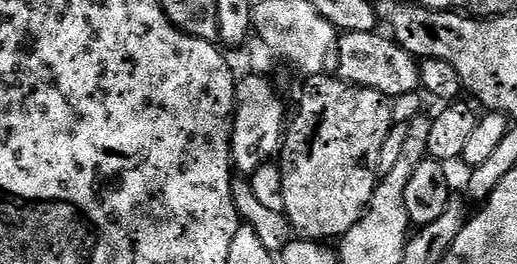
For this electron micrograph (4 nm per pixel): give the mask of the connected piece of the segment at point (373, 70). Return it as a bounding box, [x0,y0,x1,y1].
[337,31,420,98]

